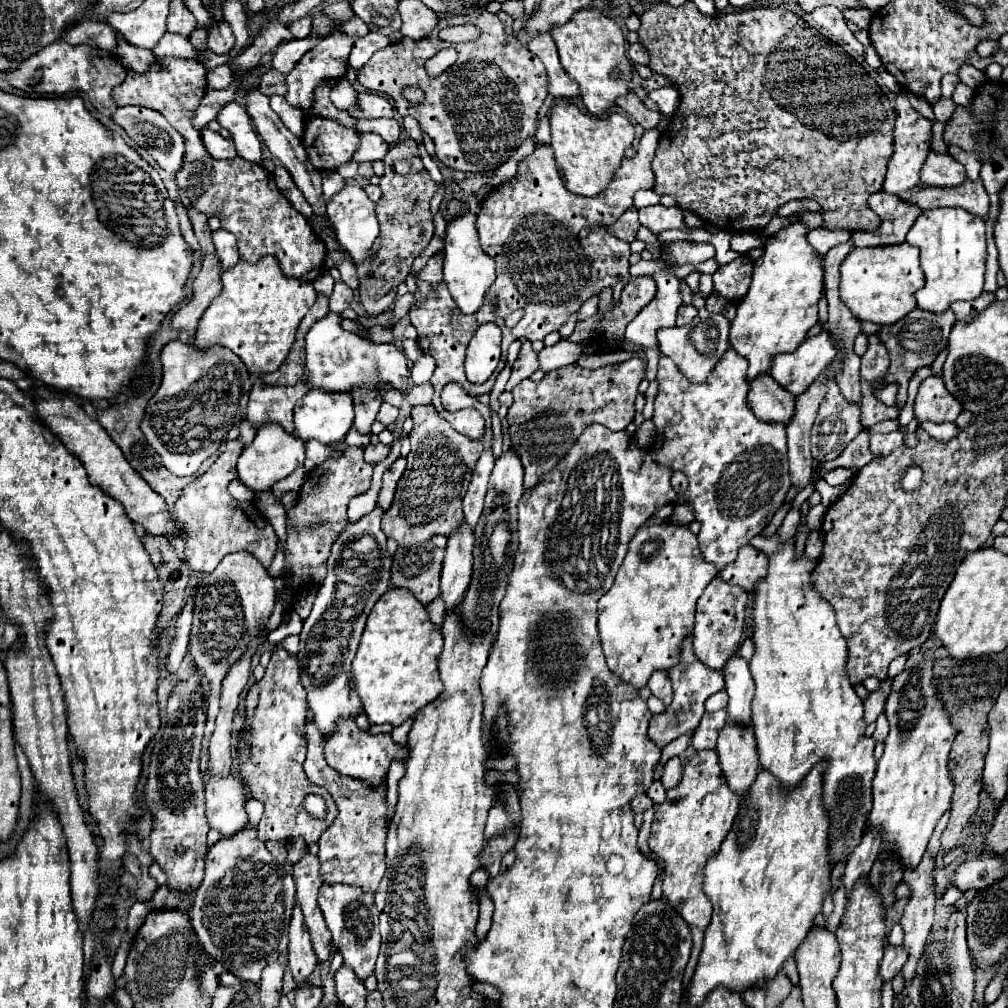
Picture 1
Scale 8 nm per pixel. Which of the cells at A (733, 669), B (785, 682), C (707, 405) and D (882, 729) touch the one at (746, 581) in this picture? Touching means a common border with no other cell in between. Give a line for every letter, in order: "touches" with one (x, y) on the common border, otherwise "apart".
A: apart
B: touches (767, 564)
C: touches (735, 558)
D: apart

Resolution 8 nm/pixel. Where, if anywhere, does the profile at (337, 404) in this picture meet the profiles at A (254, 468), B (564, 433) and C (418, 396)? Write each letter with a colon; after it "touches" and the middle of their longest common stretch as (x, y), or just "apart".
A: touches (299, 437)
B: apart
C: apart

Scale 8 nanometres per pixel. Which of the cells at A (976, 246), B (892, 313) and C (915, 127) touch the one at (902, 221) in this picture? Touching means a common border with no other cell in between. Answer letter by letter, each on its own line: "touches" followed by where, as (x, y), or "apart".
A: touches (913, 224)
B: touches (879, 245)
C: touches (888, 193)

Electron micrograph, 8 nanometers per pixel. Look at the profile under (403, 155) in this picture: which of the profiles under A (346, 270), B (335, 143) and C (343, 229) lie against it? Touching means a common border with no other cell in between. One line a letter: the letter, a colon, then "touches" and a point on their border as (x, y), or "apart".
A: touches (357, 277)
B: apart
C: touches (377, 234)

